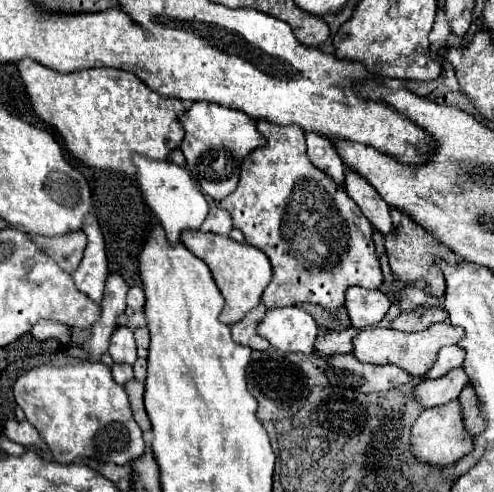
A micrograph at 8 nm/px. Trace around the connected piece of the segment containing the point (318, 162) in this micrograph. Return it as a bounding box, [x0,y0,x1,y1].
[305,133,345,185]

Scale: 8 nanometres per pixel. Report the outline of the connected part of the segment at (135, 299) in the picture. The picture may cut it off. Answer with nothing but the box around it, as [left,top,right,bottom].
[127,287,145,311]

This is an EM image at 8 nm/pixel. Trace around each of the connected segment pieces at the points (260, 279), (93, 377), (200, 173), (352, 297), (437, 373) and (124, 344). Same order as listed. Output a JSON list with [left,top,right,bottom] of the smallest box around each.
[[181,229,271,323],[13,361,145,465],[179,101,265,201],[345,287,391,329],[425,345,465,379],[109,327,137,365]]

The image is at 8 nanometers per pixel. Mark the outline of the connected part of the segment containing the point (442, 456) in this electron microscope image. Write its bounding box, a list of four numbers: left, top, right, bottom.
[409,401,471,465]

